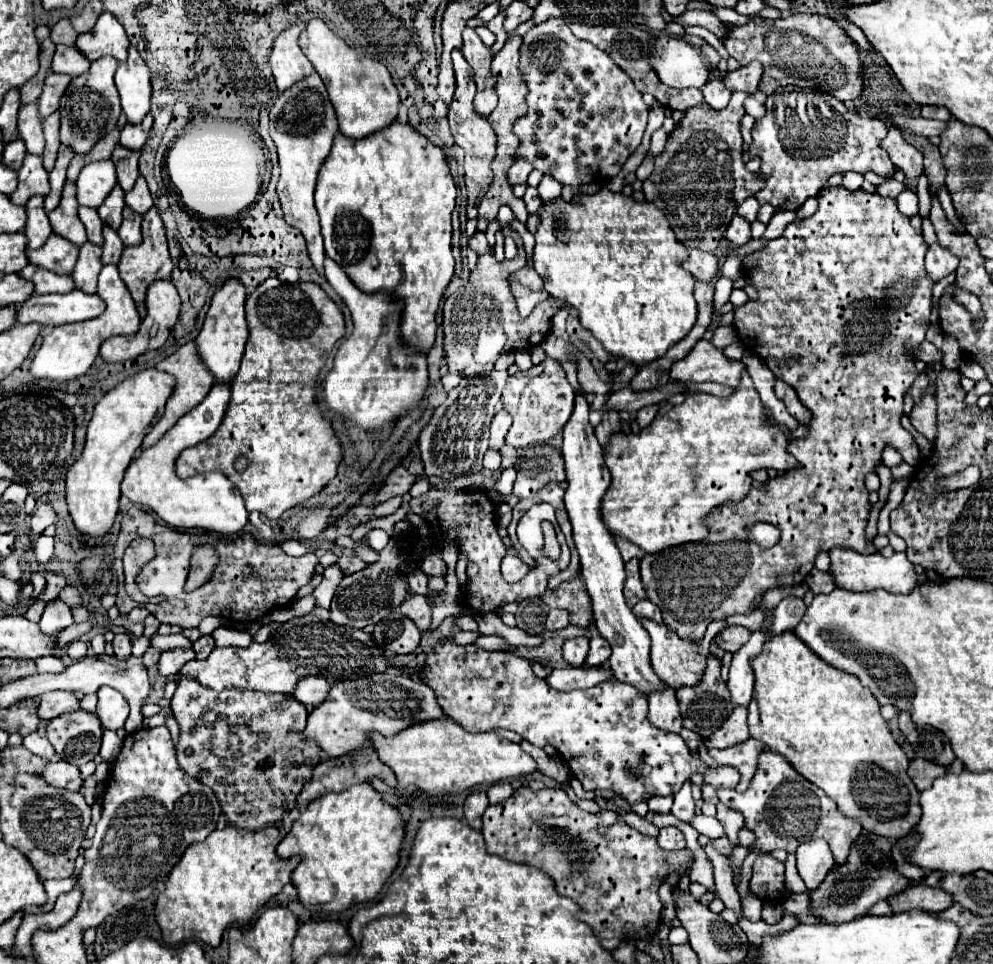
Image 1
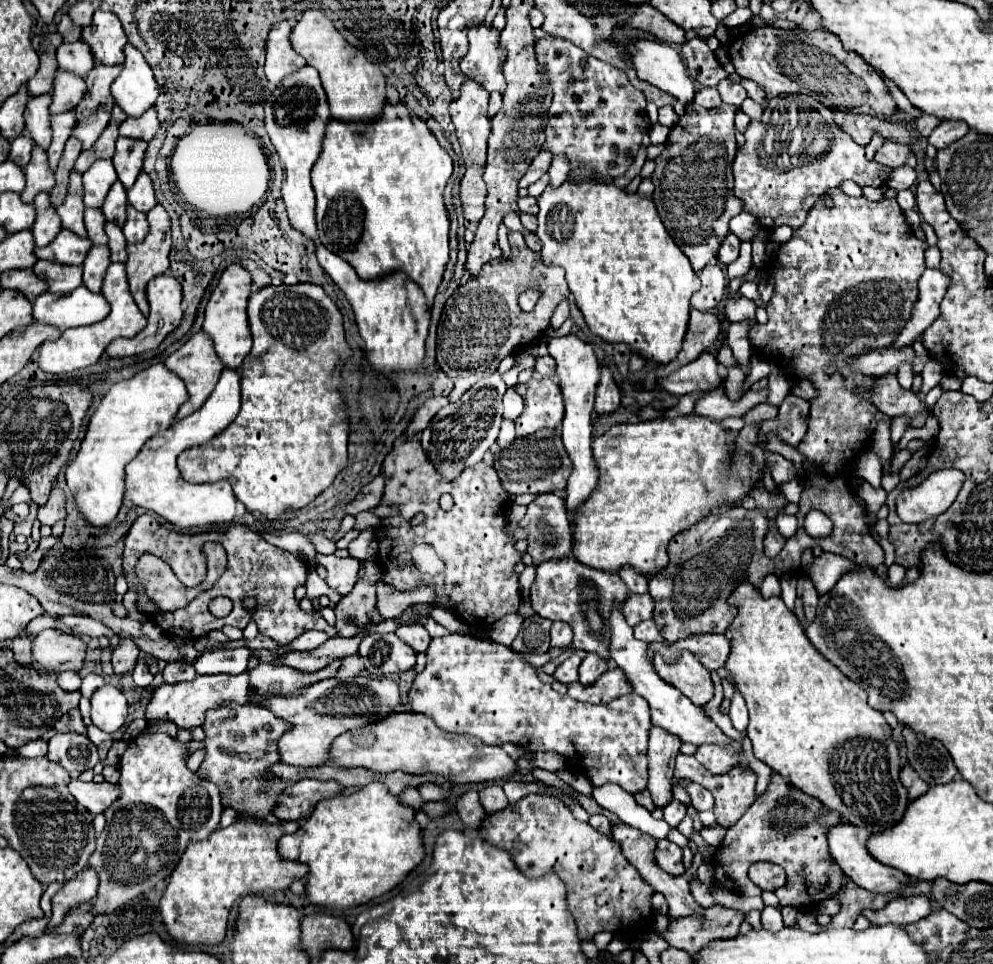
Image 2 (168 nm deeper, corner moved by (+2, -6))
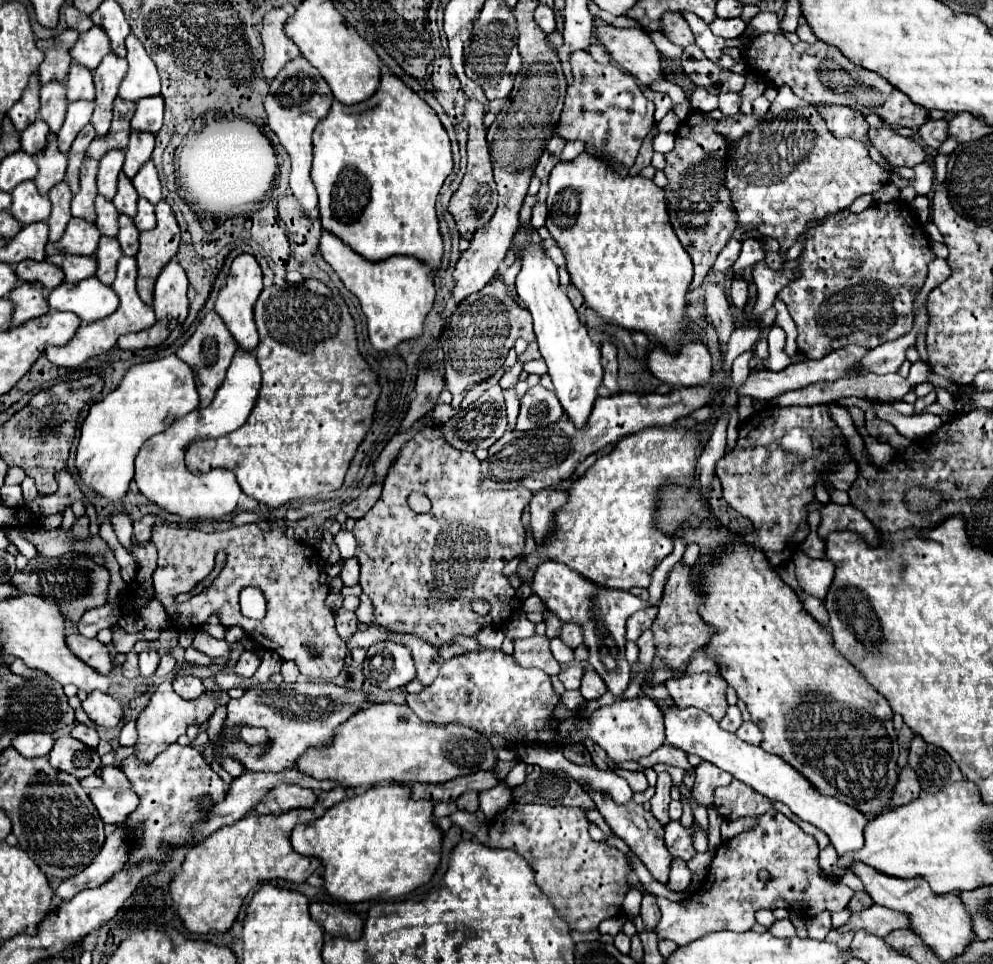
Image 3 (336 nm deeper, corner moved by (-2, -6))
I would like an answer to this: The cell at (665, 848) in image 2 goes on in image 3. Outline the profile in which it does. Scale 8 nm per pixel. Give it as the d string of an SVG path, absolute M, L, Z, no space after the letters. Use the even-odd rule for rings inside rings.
M674 859L672 865L670 865L670 879L668 879L666 887L670 891L686 891L688 885L690 885L690 877L692 877L692 873L686 867L686 863Z

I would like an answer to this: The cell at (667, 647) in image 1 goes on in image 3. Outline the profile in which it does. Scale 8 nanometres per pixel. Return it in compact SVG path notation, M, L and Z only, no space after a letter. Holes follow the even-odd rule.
M696 673L684 675L680 679L666 681L668 693L672 695L674 703L684 707L696 707L712 715L714 721L720 721L726 715L726 681L714 673Z

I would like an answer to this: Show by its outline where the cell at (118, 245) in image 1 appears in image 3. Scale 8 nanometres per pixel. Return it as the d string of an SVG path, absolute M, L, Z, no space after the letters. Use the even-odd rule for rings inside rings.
M120 215L118 241L120 241L124 255L136 255L138 253L138 235L140 235L140 231L136 229L134 221L128 215Z

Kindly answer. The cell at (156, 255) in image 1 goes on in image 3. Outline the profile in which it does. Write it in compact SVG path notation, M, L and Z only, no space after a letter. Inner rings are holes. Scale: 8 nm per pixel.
M166 201L156 205L158 223L154 229L140 233L138 259L138 295L150 305L154 295L154 283L162 267L176 255L180 243L180 227Z

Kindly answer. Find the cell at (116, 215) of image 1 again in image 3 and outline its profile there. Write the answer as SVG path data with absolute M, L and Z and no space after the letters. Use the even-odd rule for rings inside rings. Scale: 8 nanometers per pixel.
M120 173L120 177L118 177L118 193L112 199L112 203L116 205L116 209L120 213L124 213L128 217L134 217L136 215L136 201L138 201L138 193L136 193L132 181L124 173Z

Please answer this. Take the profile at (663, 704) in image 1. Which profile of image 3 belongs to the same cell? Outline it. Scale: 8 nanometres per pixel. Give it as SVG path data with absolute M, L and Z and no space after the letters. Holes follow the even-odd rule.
M658 773L656 795L650 799L650 803L652 803L652 815L654 815L664 827L670 823L670 817L668 817L670 787L672 787L672 779L670 779L670 775L668 775L668 773Z

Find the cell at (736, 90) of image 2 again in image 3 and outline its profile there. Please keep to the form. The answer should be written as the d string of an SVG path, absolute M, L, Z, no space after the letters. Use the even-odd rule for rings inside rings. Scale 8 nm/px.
M722 93L718 99L718 109L724 113L724 117L734 117L740 111L740 93Z

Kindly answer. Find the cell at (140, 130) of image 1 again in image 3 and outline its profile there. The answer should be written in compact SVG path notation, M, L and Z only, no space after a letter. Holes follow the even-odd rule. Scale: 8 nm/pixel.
M162 95L144 97L136 103L136 115L132 117L132 129L158 133L162 127L162 115L164 115L164 101Z

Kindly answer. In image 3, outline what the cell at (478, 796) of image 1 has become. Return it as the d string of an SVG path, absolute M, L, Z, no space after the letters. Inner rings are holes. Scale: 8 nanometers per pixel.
M468 791L468 793L464 793L462 797L456 799L456 805L458 805L458 809L462 809L462 811L476 813L476 811L478 811L478 805L480 805L480 801L478 801L478 793L476 793L476 791Z

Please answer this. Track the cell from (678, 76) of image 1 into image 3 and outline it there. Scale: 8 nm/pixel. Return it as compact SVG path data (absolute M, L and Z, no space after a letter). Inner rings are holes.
M602 23L594 29L594 41L600 43L622 69L640 79L640 83L650 85L656 79L666 79L666 75L660 73L660 53L644 29L618 29Z

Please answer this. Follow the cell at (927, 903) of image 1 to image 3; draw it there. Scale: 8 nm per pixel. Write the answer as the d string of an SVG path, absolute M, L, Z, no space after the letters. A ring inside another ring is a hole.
M872 905L860 913L852 913L850 919L842 927L838 927L838 931L840 933L856 933L862 929L870 935L886 937L890 931L904 929L906 925L908 925L906 915L892 911L892 909L886 909L882 905Z

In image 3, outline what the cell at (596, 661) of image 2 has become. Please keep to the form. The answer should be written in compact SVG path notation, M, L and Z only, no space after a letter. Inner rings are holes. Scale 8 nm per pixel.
M586 667L586 673L582 677L582 687L580 687L580 693L586 701L592 701L592 699L598 699L606 693L606 685L604 681L600 681L598 673L592 673L592 667Z

